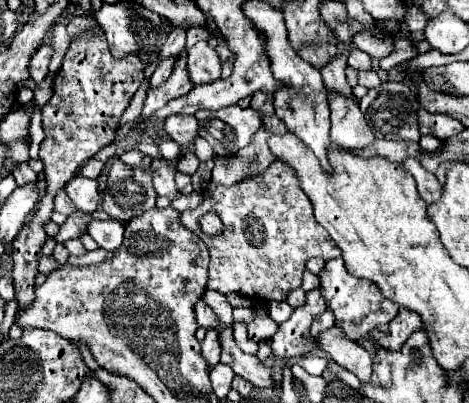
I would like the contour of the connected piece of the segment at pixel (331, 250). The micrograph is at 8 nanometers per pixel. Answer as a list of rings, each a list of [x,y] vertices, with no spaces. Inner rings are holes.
[[[275,160],[259,176],[261,178],[245,178],[231,186],[209,182],[203,190],[203,202],[195,210],[181,212],[179,220],[195,234],[201,234],[197,218],[205,212],[217,212],[225,224],[223,236],[207,238],[201,234],[211,258],[207,280],[209,290],[217,290],[221,294],[237,292],[247,298],[267,302],[285,300],[285,294],[291,288],[301,286],[301,276],[309,258],[317,256],[327,262],[339,258],[341,252],[329,232],[315,220],[311,200],[301,190],[293,168],[281,160]],[[263,184],[267,186],[265,192],[261,190]]]

